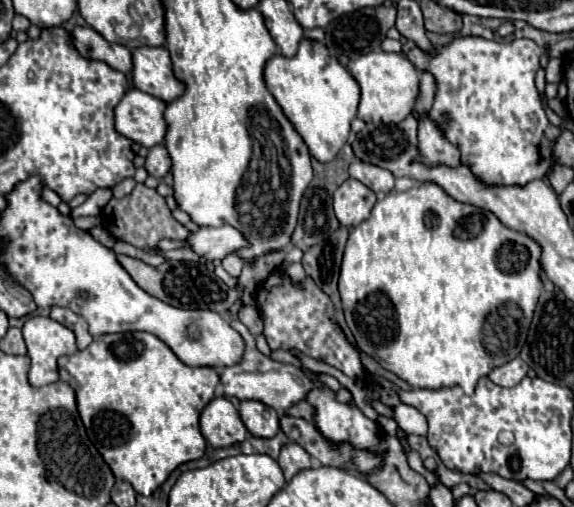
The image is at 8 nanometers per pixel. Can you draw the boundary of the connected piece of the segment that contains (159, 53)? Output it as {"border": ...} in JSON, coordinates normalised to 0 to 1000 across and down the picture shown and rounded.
{"border":[[[242,91],[228,107],[235,174],[280,193],[284,201],[298,201],[308,185],[315,185],[322,170],[308,162],[294,118],[294,99],[287,91]]]}

